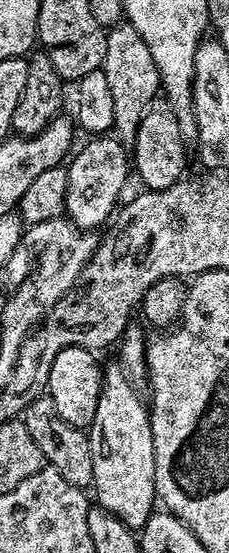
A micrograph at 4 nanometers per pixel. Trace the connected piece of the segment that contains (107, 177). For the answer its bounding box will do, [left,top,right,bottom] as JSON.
[64,136,130,232]

